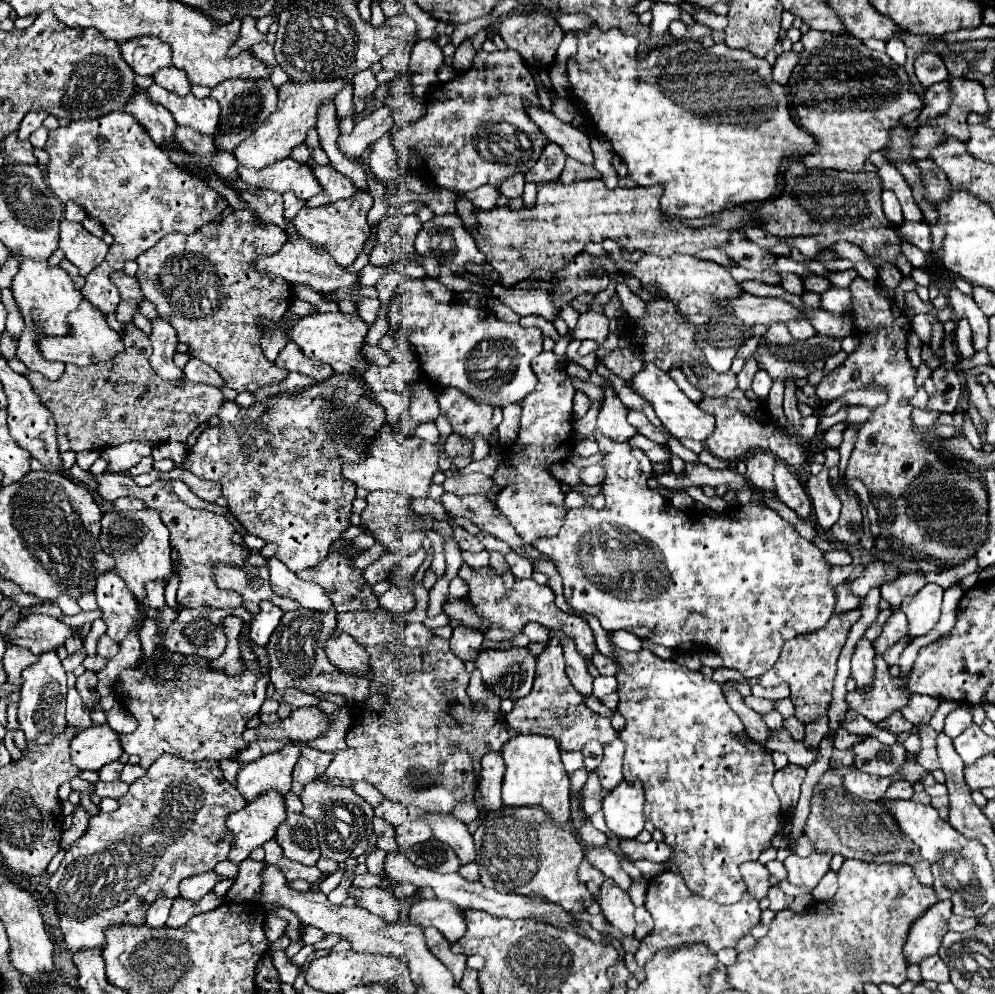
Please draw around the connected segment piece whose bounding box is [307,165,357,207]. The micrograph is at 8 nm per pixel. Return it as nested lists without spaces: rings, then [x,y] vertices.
[[[315,165],[313,173],[317,177],[317,181],[321,183],[323,191],[319,195],[315,195],[313,199],[307,201],[307,207],[317,207],[317,205],[325,205],[325,203],[333,203],[339,199],[347,199],[351,195],[357,193],[357,187],[353,185],[351,179],[347,179],[345,175],[337,173],[331,165]]]

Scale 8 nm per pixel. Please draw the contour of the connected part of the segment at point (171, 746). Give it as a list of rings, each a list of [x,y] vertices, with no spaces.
[[[243,623],[241,641],[251,647],[263,673],[245,665],[243,673],[227,675],[211,669],[211,661],[197,655],[187,655],[183,665],[173,665],[159,651],[155,651],[151,659],[141,655],[135,669],[121,671],[115,681],[115,697],[137,719],[137,729],[129,735],[121,735],[123,751],[139,755],[143,769],[149,769],[163,753],[187,761],[235,759],[237,753],[247,747],[241,733],[265,701],[267,675],[271,671],[267,649],[251,645],[247,623]]]

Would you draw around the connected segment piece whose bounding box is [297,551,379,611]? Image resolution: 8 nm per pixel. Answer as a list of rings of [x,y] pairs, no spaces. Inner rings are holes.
[[[335,551],[329,553],[321,563],[317,563],[315,567],[303,569],[301,573],[297,573],[301,579],[305,581],[313,581],[317,585],[321,585],[325,589],[325,593],[329,595],[329,599],[333,601],[333,607],[337,611],[357,611],[357,609],[365,609],[365,611],[373,611],[379,607],[379,599],[373,593],[373,587],[365,581],[363,571],[353,567],[353,557],[357,553],[343,553],[343,551]]]

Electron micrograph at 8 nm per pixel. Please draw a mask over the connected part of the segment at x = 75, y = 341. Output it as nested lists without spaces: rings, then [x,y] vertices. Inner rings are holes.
[[[81,301],[79,307],[73,313],[69,313],[69,325],[73,327],[73,335],[67,335],[67,337],[61,337],[61,339],[49,339],[49,337],[41,339],[39,347],[41,347],[41,353],[45,355],[45,359],[87,367],[87,365],[93,365],[93,363],[109,361],[125,349],[121,335],[109,327],[105,313],[101,313],[89,301]]]

